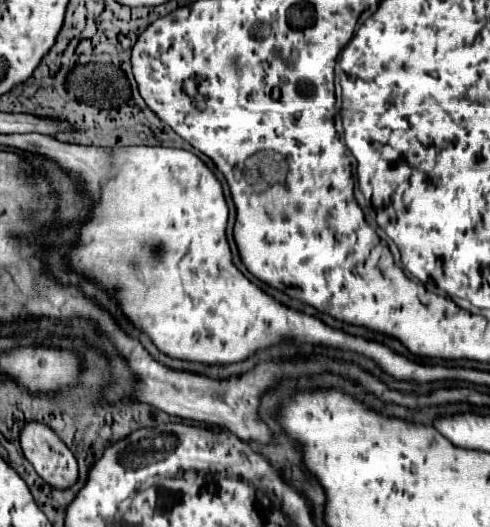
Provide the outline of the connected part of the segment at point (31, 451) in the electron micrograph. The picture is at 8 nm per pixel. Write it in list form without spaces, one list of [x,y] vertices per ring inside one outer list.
[[[30,421],[20,429],[20,447],[36,473],[58,489],[68,489],[78,479],[78,463],[66,443],[44,423]]]

